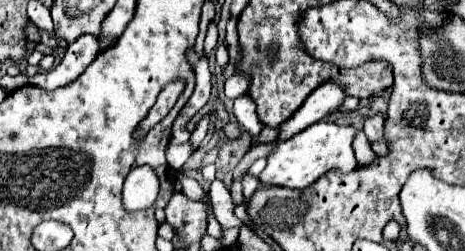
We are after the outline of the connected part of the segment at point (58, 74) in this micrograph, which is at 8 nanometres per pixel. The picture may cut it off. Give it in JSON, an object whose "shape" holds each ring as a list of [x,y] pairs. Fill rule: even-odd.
{"shape":[[[80,35],[74,43],[68,45],[62,61],[46,73],[32,75],[28,81],[42,89],[56,89],[62,85],[68,85],[74,81],[74,77],[80,77],[80,73],[94,61],[98,55],[98,39],[92,35]]]}

